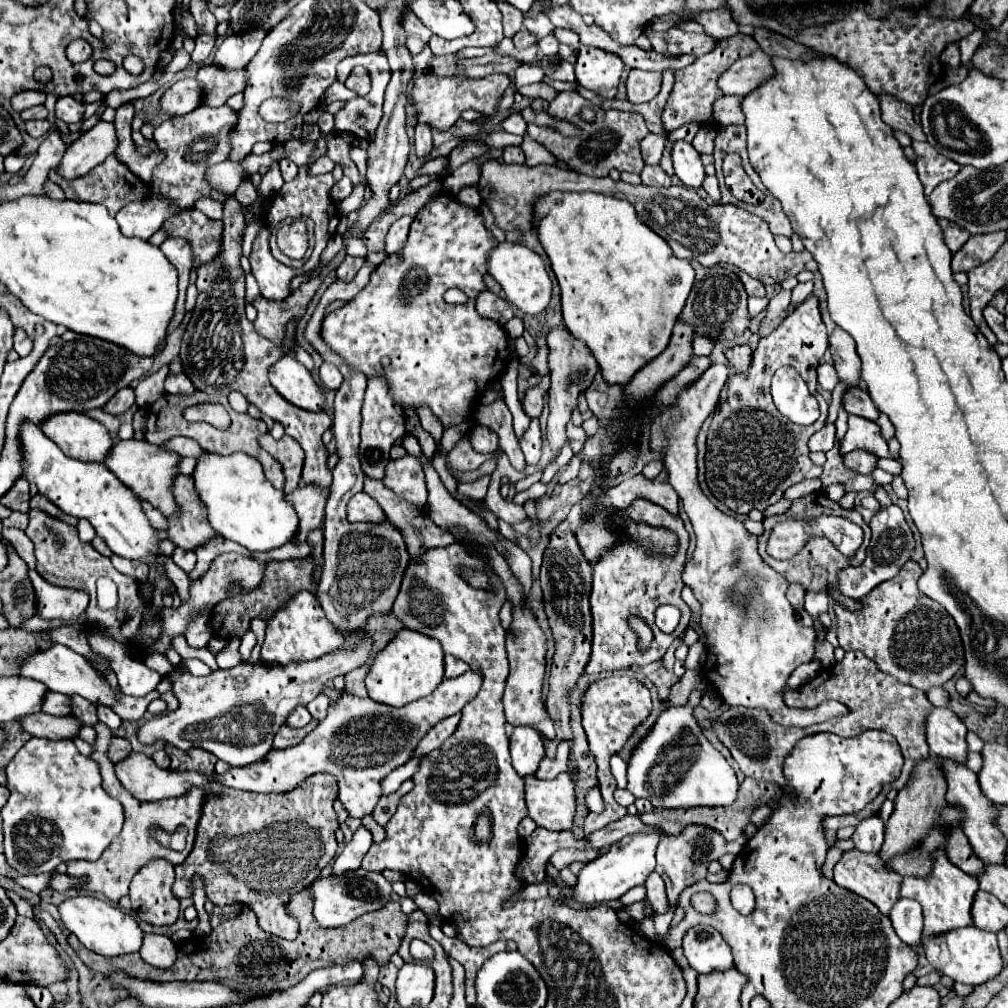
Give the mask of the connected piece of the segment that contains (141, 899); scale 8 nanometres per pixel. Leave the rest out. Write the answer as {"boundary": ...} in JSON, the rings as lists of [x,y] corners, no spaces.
{"boundary":[[[152,861],[130,883],[132,911],[150,925],[172,925],[178,919],[178,899],[172,895],[174,867]]]}

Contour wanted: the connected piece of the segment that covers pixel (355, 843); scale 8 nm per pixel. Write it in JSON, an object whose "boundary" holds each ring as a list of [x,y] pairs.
{"boundary":[[[360,827],[354,833],[352,841],[346,843],[344,849],[342,849],[342,853],[336,857],[336,861],[332,865],[332,877],[340,877],[344,873],[350,873],[350,871],[360,869],[360,863],[362,863],[364,855],[368,853],[370,845],[372,845],[370,831],[364,829],[364,827]]]}

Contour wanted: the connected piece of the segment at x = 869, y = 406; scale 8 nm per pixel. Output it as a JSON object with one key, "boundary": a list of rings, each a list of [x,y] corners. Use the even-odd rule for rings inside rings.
{"boundary":[[[858,387],[846,391],[844,409],[846,409],[848,415],[858,415],[858,417],[864,417],[864,419],[876,419],[878,417],[878,409],[874,407],[868,391],[862,391]]]}

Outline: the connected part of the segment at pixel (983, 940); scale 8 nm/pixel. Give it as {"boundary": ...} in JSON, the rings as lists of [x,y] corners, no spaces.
{"boundary":[[[974,925],[964,929],[954,929],[952,933],[944,933],[944,937],[936,937],[936,941],[928,941],[928,945],[922,947],[926,949],[926,957],[934,965],[934,969],[942,971],[944,975],[952,977],[958,983],[966,983],[972,987],[988,983],[990,979],[998,977],[1000,971],[1006,967],[1004,959],[1000,957],[996,935],[984,933]]]}

